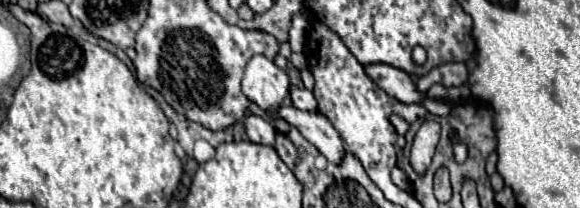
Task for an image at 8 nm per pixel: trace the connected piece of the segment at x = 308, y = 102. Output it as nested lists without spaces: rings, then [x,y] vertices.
[[[291,85],[289,95],[291,95],[291,101],[293,101],[293,107],[297,107],[301,111],[315,111],[317,109],[317,101],[315,101],[311,91]]]

